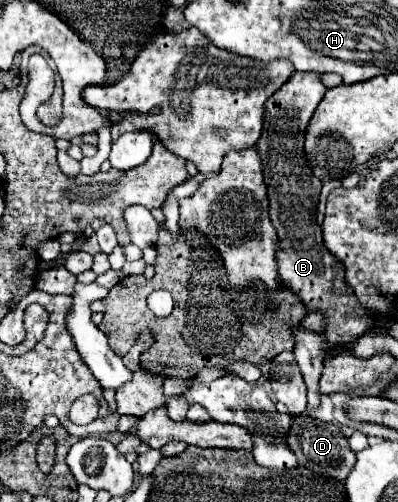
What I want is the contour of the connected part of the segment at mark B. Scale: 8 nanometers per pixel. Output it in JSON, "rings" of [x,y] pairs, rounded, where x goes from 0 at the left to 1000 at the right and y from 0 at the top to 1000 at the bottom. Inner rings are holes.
{"rings":[[[739,143],[729,159],[668,199],[663,255],[643,291],[663,327],[658,339],[663,363],[673,371],[683,446],[704,474],[704,498],[693,514],[704,562],[719,574],[734,574],[754,598],[764,598],[774,622],[814,622],[814,633],[824,637],[814,673],[824,681],[824,701],[834,705],[844,693],[864,693],[864,685],[884,685],[884,677],[899,677],[915,661],[925,661],[935,653],[935,633],[869,570],[864,530],[814,494],[809,458],[794,442],[794,406],[809,363],[774,331],[764,307],[764,263],[819,179],[824,175],[809,167],[809,147]]]}

